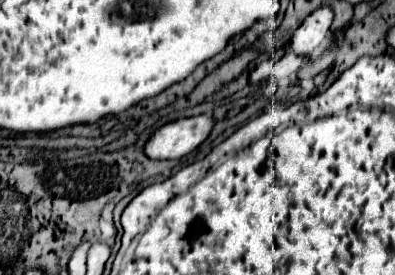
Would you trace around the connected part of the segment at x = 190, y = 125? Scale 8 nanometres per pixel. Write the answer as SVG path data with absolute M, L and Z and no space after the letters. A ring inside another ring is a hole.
M212 115L178 119L158 129L144 151L150 159L180 159L198 149L214 129Z

